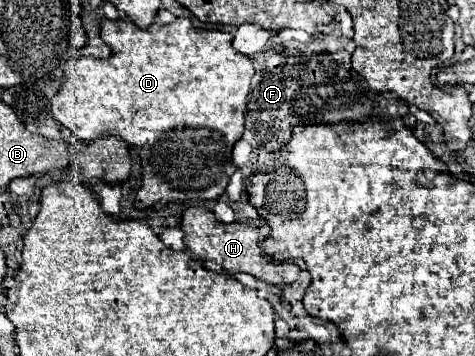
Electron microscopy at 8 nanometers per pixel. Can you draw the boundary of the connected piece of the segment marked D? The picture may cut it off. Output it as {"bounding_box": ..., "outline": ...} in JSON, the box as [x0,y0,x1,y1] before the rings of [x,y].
{"bounding_box":[52,17,256,209],"outline":[[[176,17],[170,25],[156,27],[156,29],[152,25],[148,29],[138,29],[132,21],[126,21],[126,19],[102,19],[100,21],[100,37],[104,39],[106,45],[110,45],[112,55],[106,61],[98,61],[94,57],[86,57],[86,55],[78,53],[76,57],[72,57],[66,63],[66,67],[64,67],[64,85],[60,87],[60,91],[52,99],[52,117],[58,123],[62,123],[64,127],[72,129],[74,135],[82,141],[92,141],[92,137],[102,137],[102,135],[118,135],[118,137],[126,139],[126,143],[130,147],[136,149],[136,153],[142,161],[142,167],[144,167],[144,181],[142,181],[142,187],[136,193],[136,203],[134,203],[138,209],[148,209],[158,201],[198,203],[198,201],[218,199],[226,191],[228,181],[230,181],[232,173],[236,171],[236,167],[232,163],[232,147],[244,133],[244,111],[246,111],[248,95],[250,95],[250,81],[256,73],[254,65],[252,65],[252,59],[238,53],[232,47],[232,33],[194,27],[188,17]]]}

